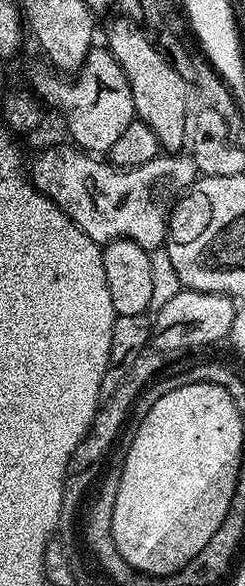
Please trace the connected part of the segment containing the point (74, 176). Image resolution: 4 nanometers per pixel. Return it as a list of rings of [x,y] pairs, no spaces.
[[[74,145],[47,147],[29,163],[29,178],[35,190],[48,195],[94,243],[106,245],[115,239],[131,239],[148,249],[162,248],[167,242],[167,226],[176,203],[195,184],[195,160],[187,153],[161,153],[153,161],[136,167],[115,167]]]

